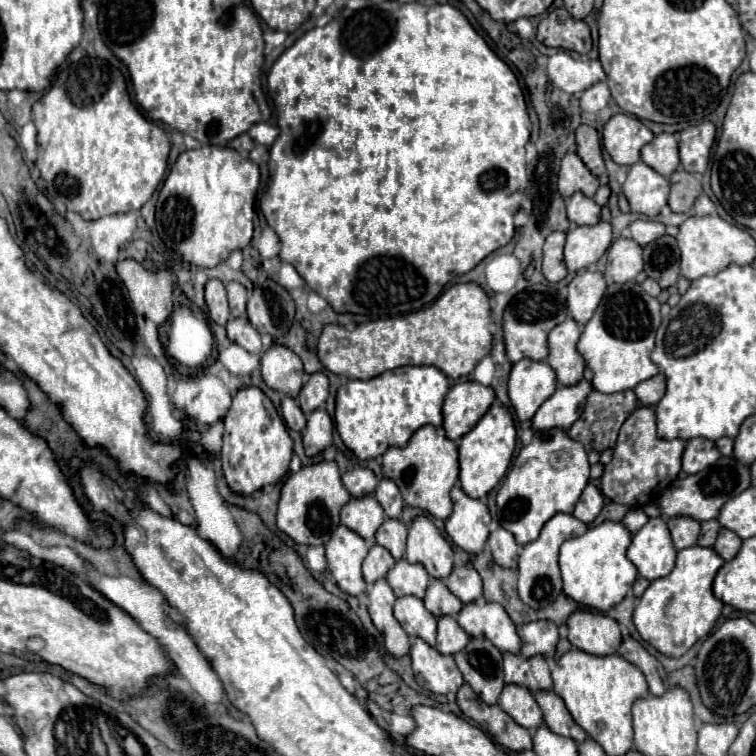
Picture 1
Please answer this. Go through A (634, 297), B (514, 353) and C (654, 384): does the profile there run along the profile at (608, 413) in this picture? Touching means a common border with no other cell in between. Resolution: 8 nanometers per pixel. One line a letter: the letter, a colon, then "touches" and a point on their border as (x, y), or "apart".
A: touches (611, 393)
B: apart
C: touches (636, 396)

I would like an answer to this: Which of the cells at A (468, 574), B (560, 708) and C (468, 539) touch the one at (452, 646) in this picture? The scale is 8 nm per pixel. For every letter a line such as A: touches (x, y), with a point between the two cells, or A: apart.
A: apart
B: apart
C: apart

